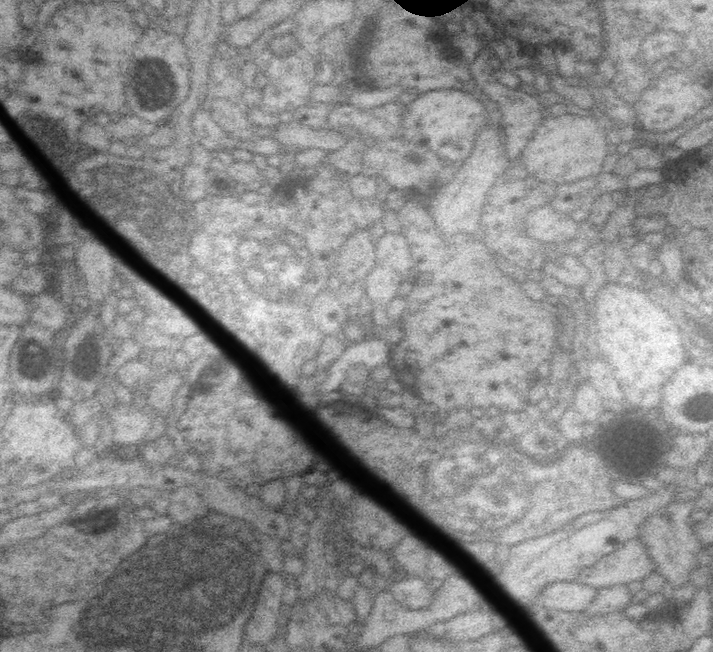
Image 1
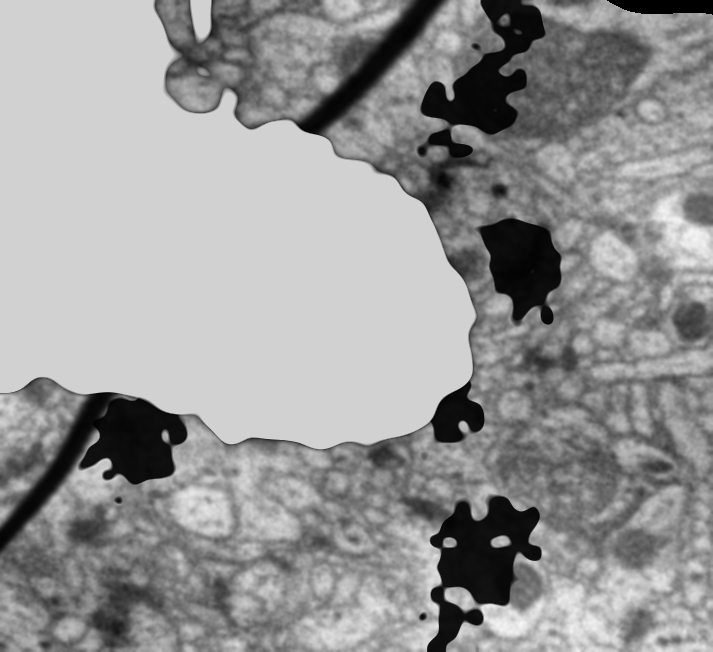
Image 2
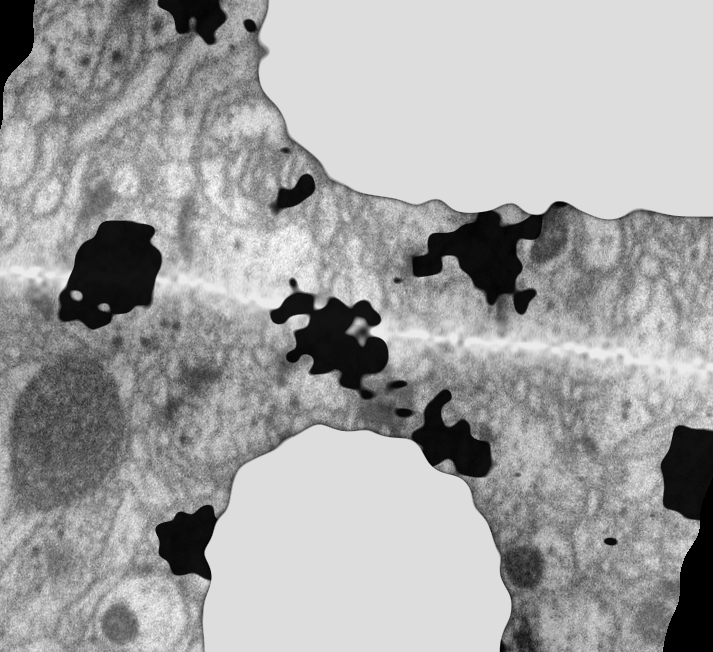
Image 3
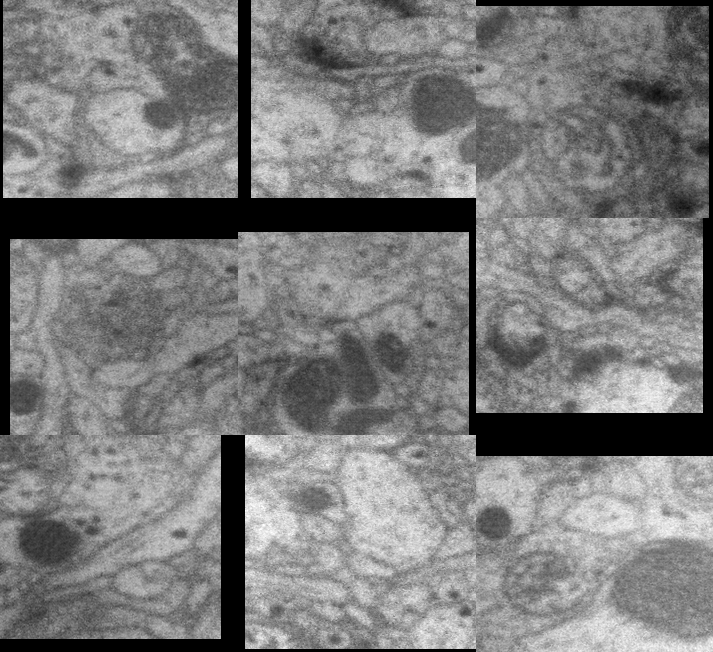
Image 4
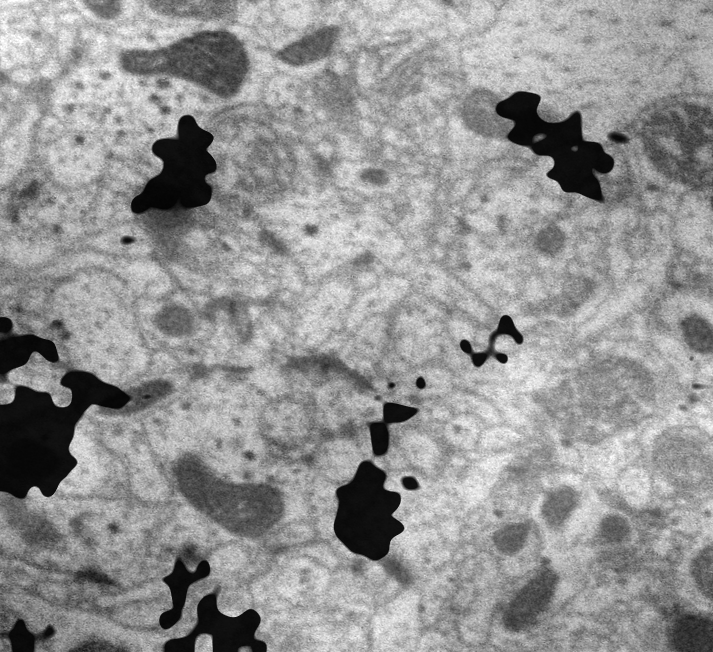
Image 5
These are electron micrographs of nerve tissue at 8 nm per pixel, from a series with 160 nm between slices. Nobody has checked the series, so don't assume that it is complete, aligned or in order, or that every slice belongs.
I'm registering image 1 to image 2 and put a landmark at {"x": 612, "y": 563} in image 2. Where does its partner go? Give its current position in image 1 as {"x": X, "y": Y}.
{"x": 56, "y": 134}

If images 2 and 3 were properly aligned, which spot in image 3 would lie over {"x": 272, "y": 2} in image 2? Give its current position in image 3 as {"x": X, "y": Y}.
{"x": 80, "y": 125}

